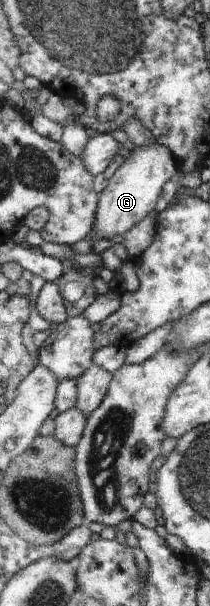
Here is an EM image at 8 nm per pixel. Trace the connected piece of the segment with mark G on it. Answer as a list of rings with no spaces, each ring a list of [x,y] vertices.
[[[159,141],[147,147],[136,147],[135,151],[129,155],[127,163],[117,169],[117,173],[113,174],[106,187],[99,193],[95,227],[89,237],[92,241],[91,253],[93,253],[94,242],[108,240],[109,237],[116,235],[123,237],[123,234],[133,225],[149,215],[155,209],[165,183],[174,181],[178,168],[175,154]]]

